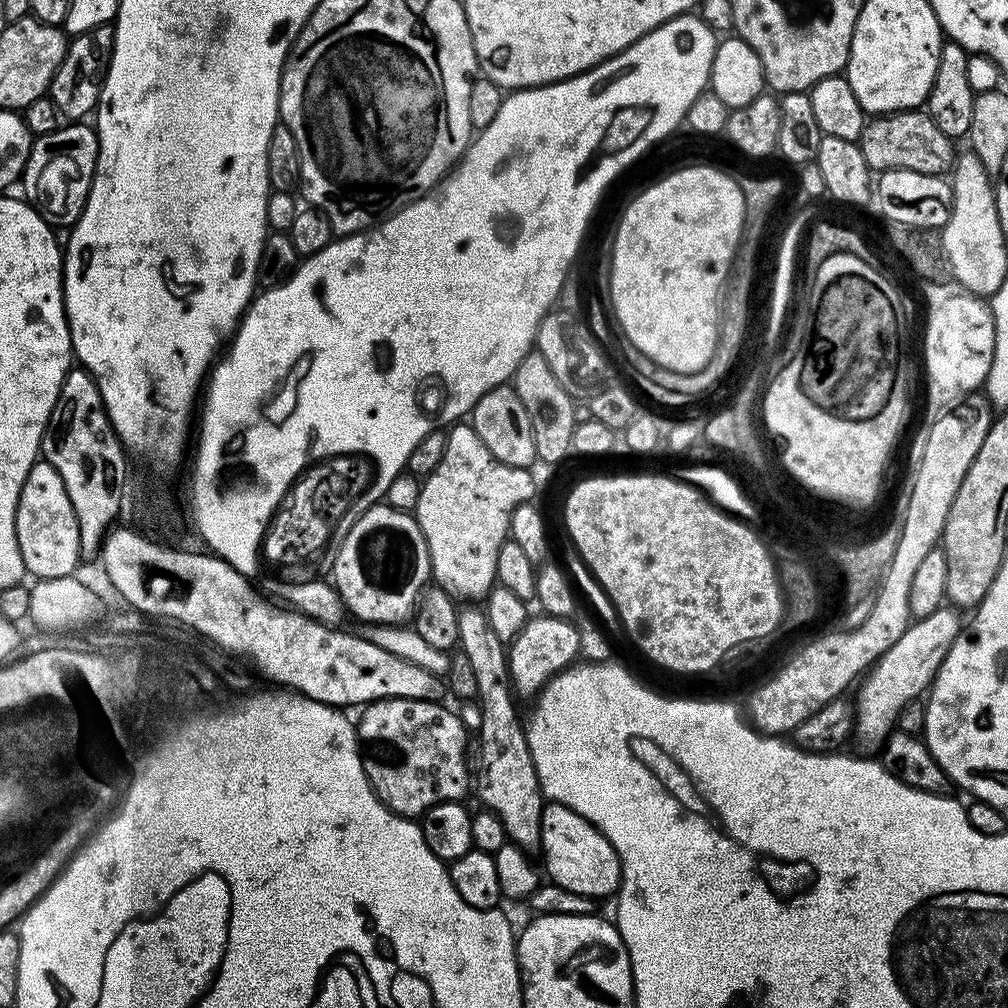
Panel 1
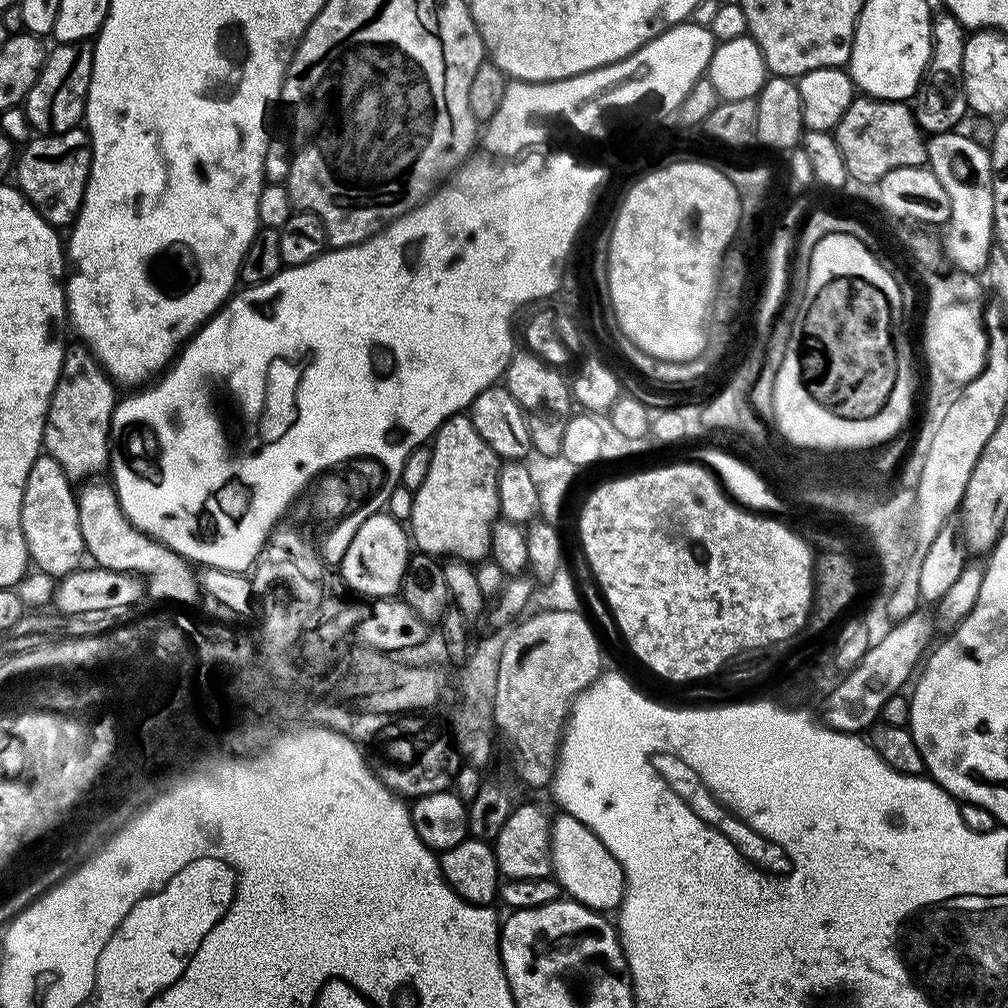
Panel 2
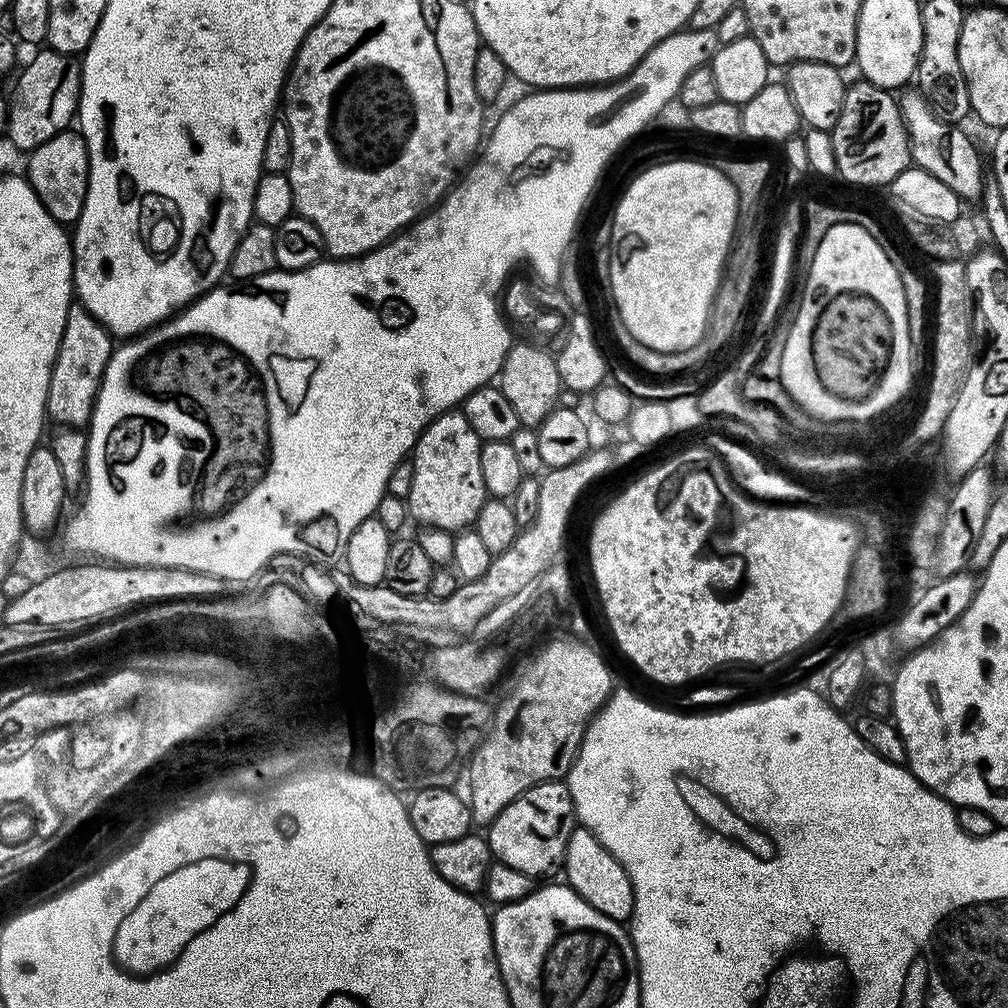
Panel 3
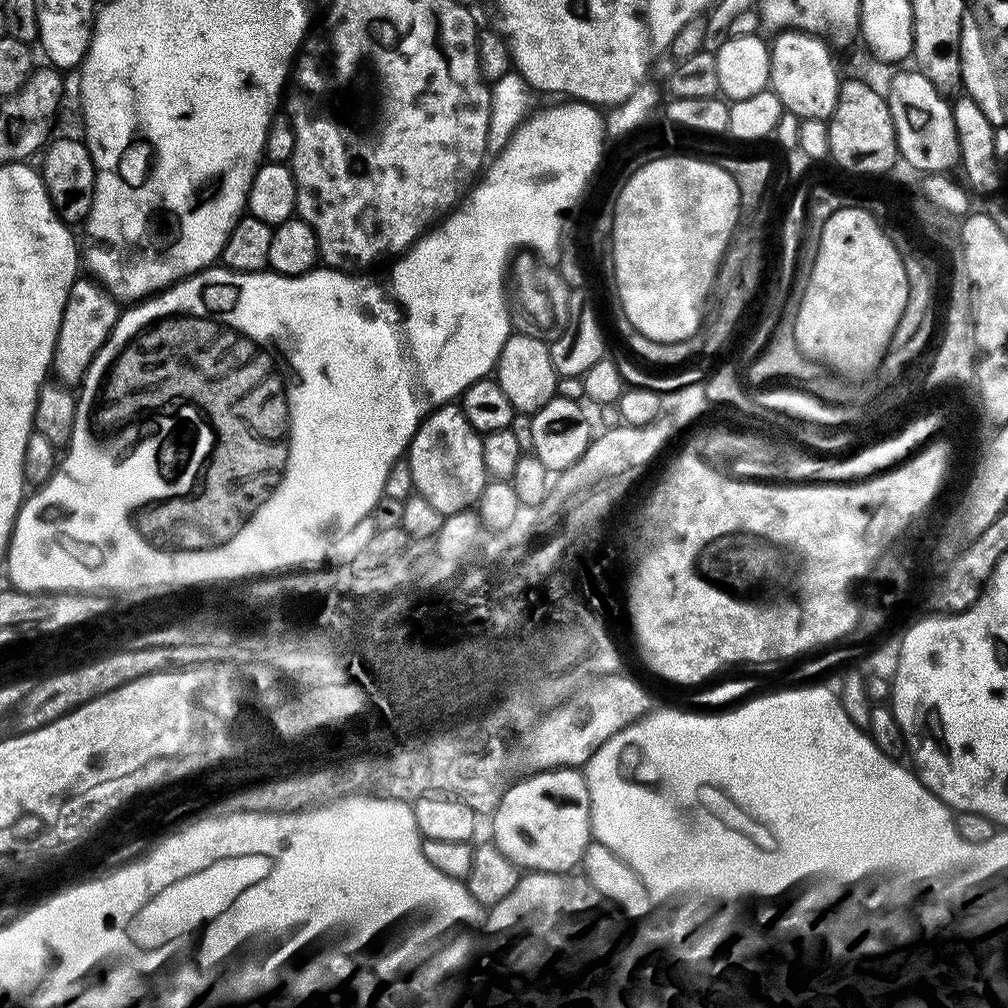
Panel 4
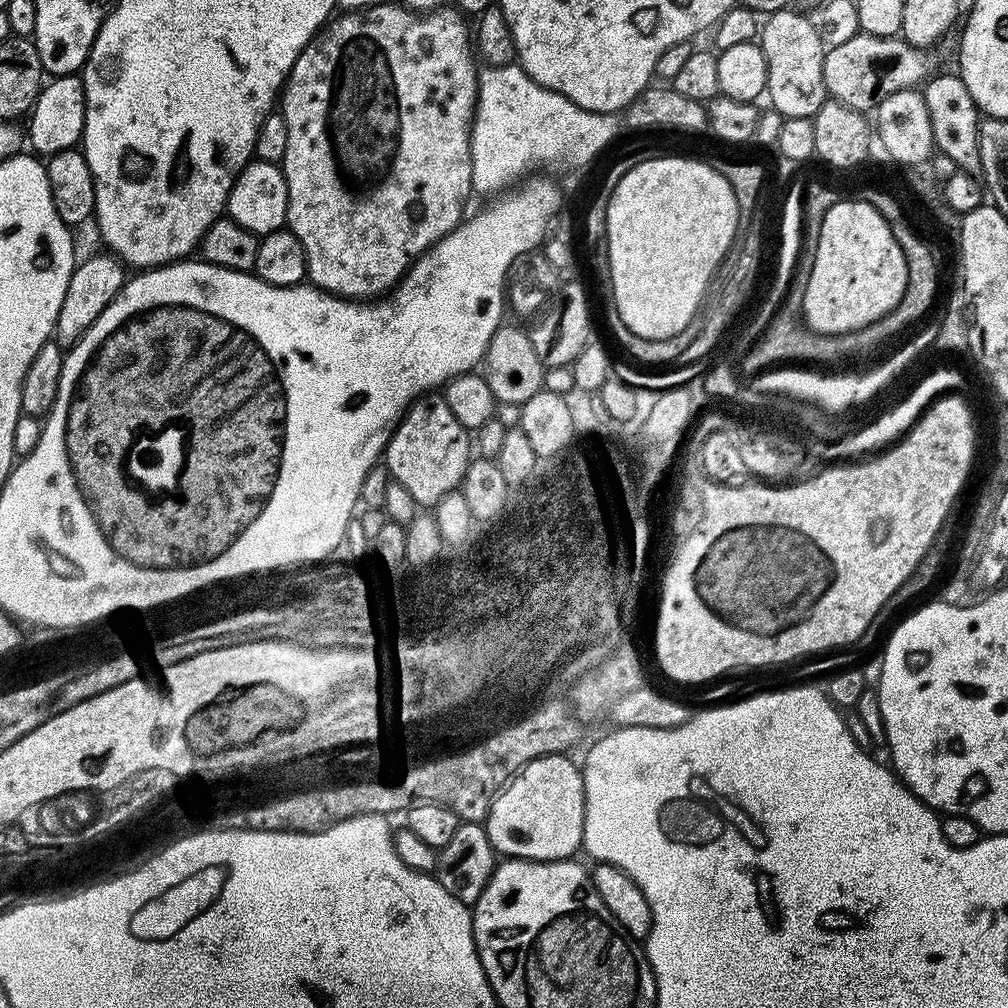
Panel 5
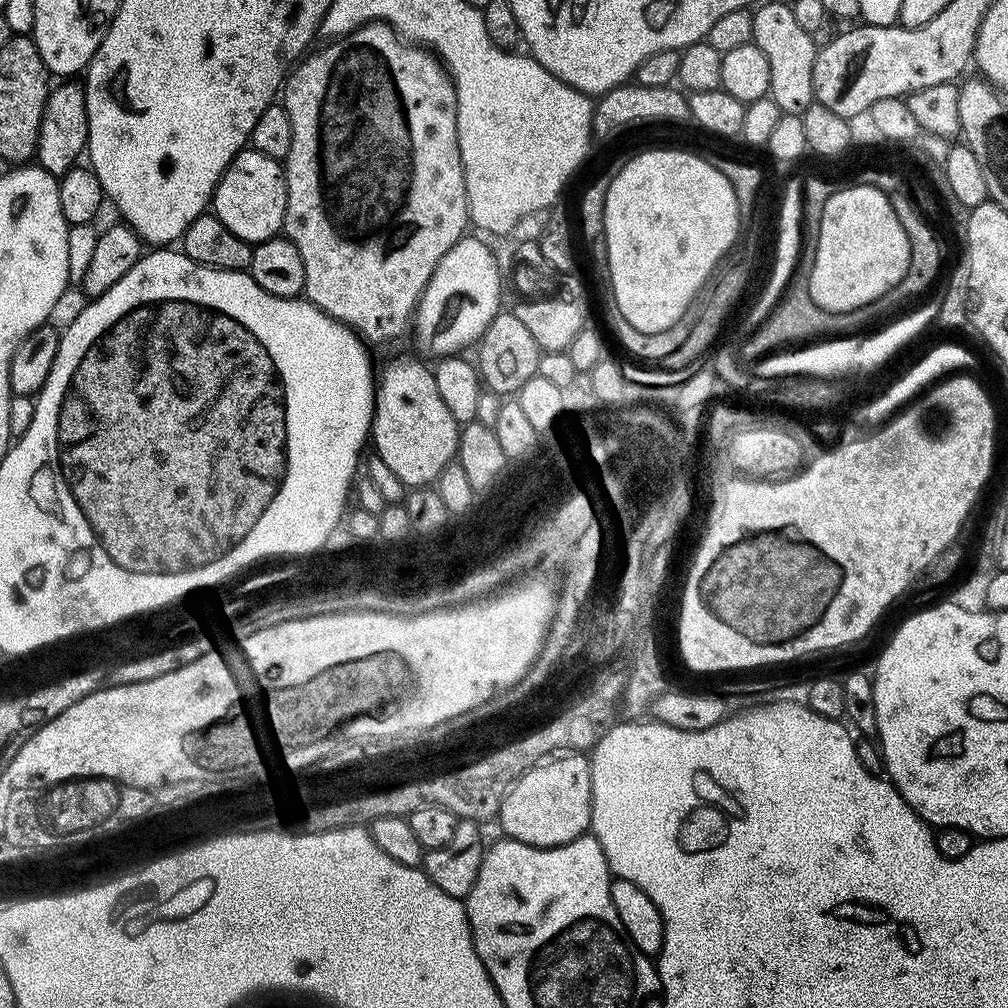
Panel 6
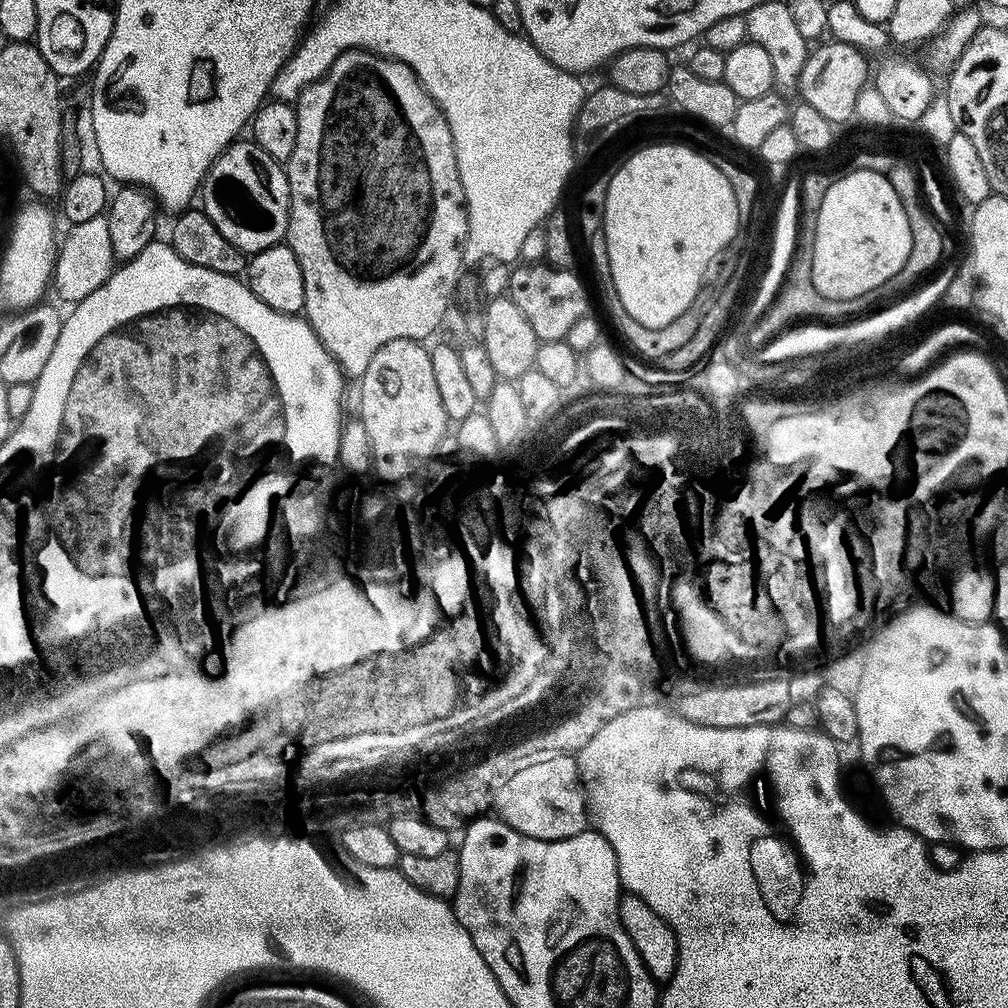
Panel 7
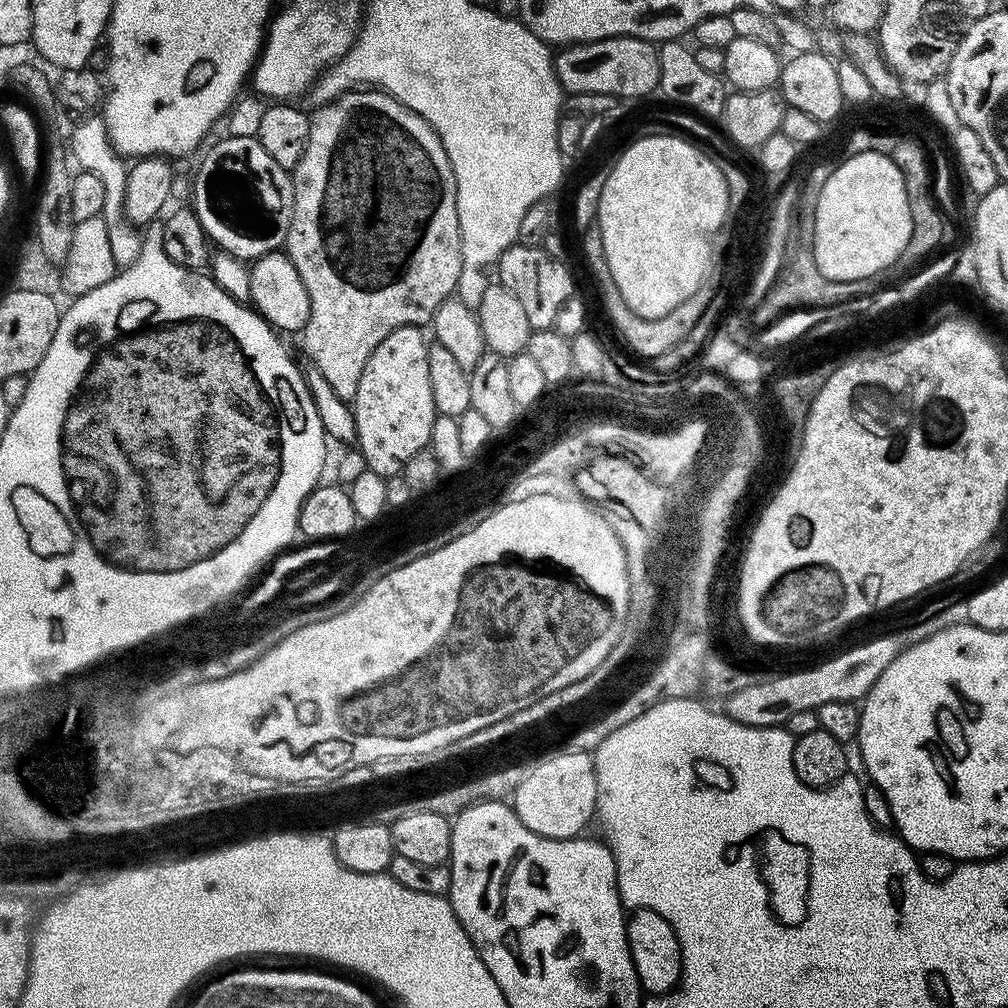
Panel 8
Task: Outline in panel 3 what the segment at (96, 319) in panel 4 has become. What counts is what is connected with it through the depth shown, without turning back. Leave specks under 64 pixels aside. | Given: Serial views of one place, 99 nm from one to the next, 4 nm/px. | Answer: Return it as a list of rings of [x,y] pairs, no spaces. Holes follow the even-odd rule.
[[[73,306],[68,309],[68,317],[60,335],[60,345],[56,350],[56,362],[52,365],[52,377],[48,387],[47,415],[57,420],[57,425],[72,429],[83,429],[92,416],[92,404],[96,400],[96,392],[100,388],[100,373],[105,362],[108,361],[114,347],[113,337],[107,328],[95,320],[82,306]]]

